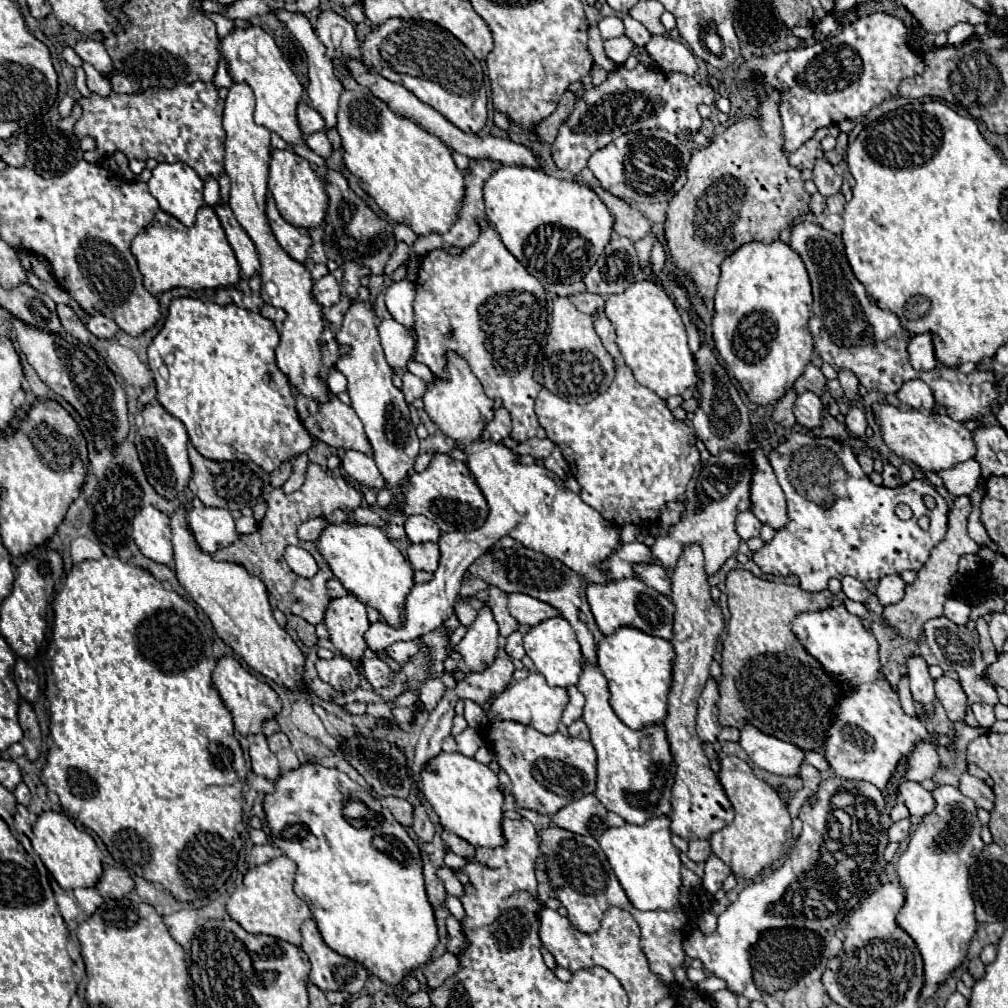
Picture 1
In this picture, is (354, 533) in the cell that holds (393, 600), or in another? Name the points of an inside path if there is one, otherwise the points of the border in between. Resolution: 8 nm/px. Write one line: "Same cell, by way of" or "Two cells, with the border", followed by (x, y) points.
Same cell, by way of (371, 573)

